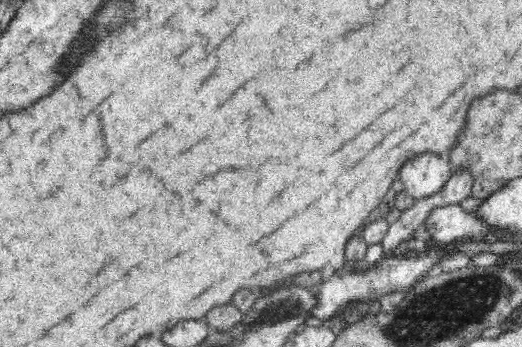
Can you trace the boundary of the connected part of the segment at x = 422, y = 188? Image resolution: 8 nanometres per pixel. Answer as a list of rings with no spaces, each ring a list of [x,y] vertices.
[[[433,151],[413,155],[399,169],[399,179],[403,187],[417,200],[437,193],[451,175],[449,163]]]

